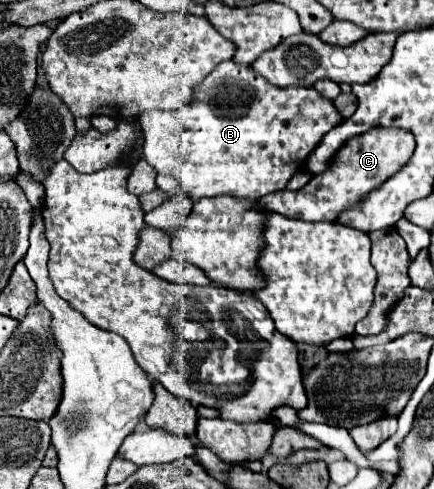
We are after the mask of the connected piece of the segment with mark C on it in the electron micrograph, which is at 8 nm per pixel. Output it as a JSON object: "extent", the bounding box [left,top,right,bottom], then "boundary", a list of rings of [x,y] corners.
{"extent":[264,129,414,221],"boundary":[[[370,129],[364,135],[358,135],[346,143],[346,147],[334,157],[332,165],[322,173],[310,179],[310,183],[300,191],[276,191],[264,197],[264,207],[268,211],[286,215],[290,219],[302,221],[336,221],[336,217],[356,205],[370,189],[382,185],[392,177],[404,163],[408,163],[414,151],[414,135],[404,129]]]}

